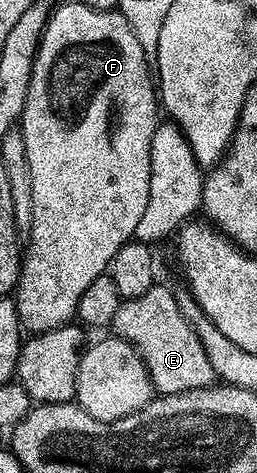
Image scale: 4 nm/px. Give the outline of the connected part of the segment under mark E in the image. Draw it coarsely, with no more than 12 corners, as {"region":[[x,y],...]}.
{"region":[[172,288],[122,300],[111,327],[159,395],[216,382]]}

